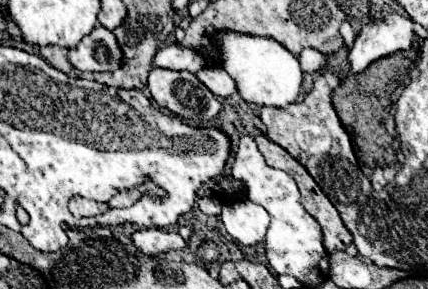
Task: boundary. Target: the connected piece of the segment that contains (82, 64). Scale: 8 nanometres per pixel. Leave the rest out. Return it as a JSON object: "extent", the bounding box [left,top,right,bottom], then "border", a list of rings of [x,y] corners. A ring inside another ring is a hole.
{"extent":[69,27,121,71],"border":[[[95,27],[77,47],[69,49],[69,61],[79,71],[115,71],[121,65],[121,49],[109,29]]]}

